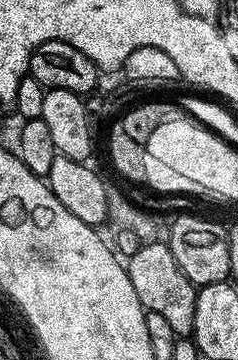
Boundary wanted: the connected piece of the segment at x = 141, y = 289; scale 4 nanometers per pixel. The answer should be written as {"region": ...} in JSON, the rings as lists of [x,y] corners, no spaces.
{"region":[[[157,239],[147,240],[136,255],[129,257],[125,267],[142,308],[161,315],[172,326],[175,338],[190,337],[196,323],[198,289],[190,282],[188,275],[180,271],[180,263],[176,263],[176,255],[172,255],[169,244]]]}

